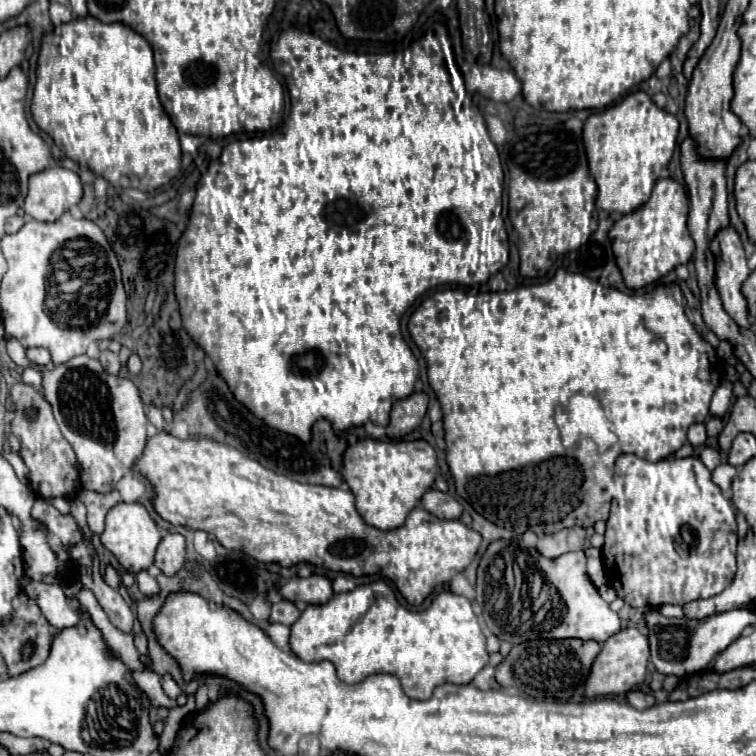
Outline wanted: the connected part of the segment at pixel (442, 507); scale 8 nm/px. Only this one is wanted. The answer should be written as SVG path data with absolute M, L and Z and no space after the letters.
M430 489L422 497L422 505L426 507L426 511L436 515L438 519L460 519L460 515L464 511L462 505L452 495L442 493L438 489Z

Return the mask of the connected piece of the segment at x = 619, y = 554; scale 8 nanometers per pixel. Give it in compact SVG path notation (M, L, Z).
M620 455L616 459L616 467L614 467L614 479L620 483L620 489L616 491L616 495L612 497L612 509L610 509L610 517L606 521L606 543L602 547L602 557L604 557L604 567L608 569L608 583L610 587L616 591L616 595L628 603L634 609L658 609L660 605L686 605L690 601L698 601L698 599L708 599L712 595L722 593L726 587L732 585L734 575L736 575L736 545L738 545L738 537L736 537L736 515L732 509L732 503L722 495L720 487L712 481L710 471L702 465L700 459L696 457L668 457L662 459L658 463L650 463L646 459L640 459L636 455Z

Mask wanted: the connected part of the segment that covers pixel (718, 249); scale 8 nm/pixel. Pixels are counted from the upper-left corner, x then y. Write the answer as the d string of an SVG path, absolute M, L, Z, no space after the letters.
M732 225L720 229L712 237L710 253L716 259L716 287L722 305L738 327L748 329L748 309L740 287L748 279L752 269L746 263L746 253L738 231Z

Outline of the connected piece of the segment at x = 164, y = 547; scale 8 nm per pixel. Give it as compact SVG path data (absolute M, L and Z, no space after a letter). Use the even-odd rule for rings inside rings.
M168 533L158 549L156 549L156 561L154 565L168 577L174 577L182 565L184 565L184 557L186 557L186 547L184 547L184 537L180 533Z

